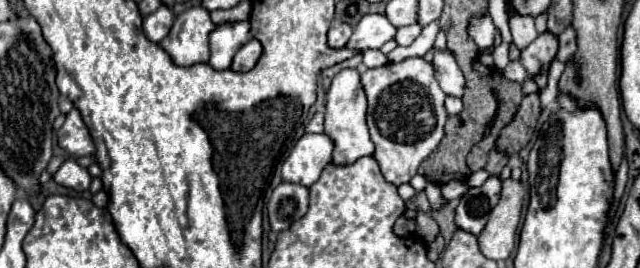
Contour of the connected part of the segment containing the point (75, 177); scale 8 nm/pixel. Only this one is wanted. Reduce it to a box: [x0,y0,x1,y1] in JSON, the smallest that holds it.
[54,156,92,192]

